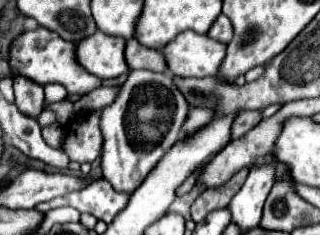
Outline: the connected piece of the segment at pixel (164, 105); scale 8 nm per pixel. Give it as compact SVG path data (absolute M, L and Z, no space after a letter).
M131 71L115 103L101 109L103 177L123 193L133 193L161 157L177 143L189 105L173 77L155 71Z

